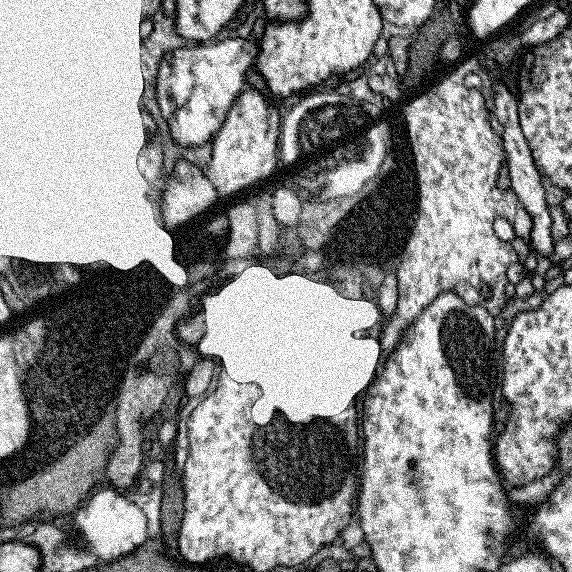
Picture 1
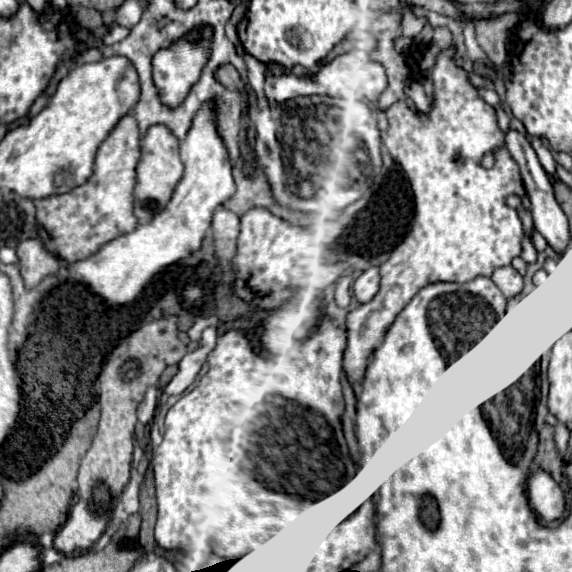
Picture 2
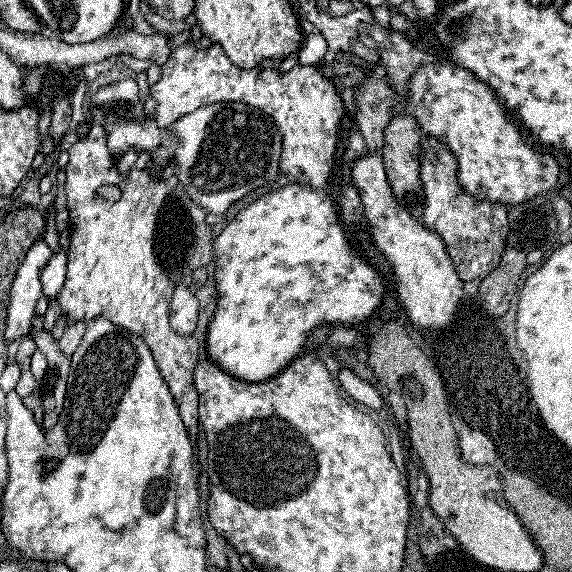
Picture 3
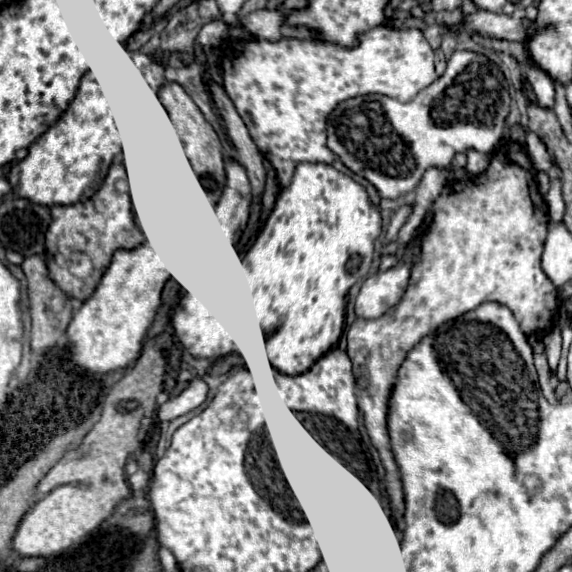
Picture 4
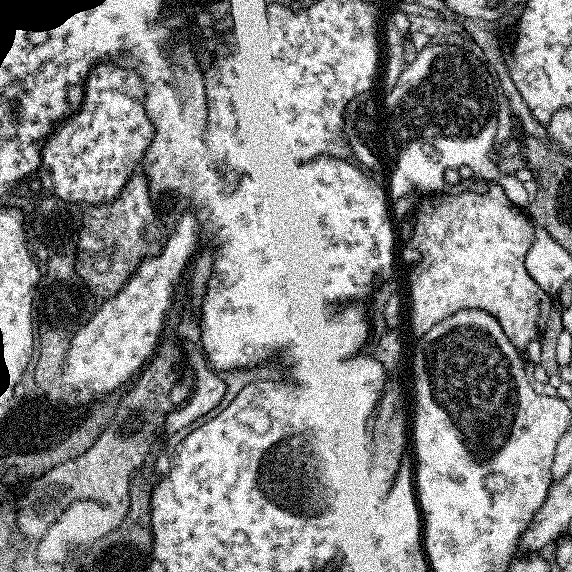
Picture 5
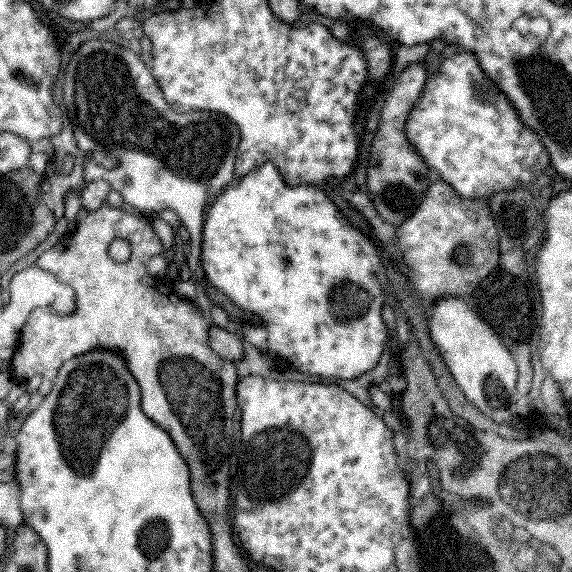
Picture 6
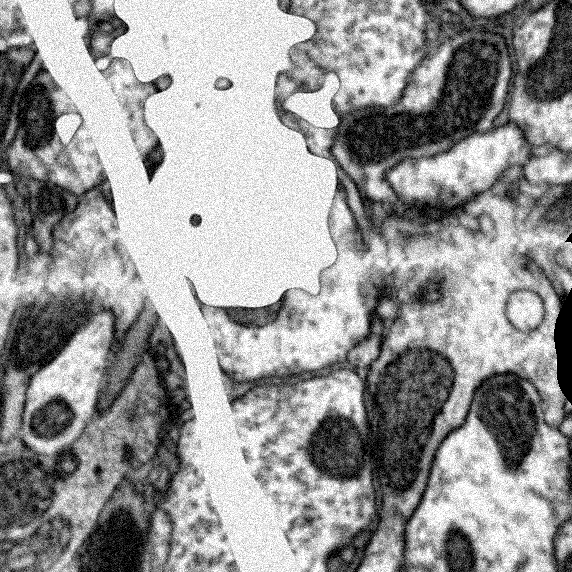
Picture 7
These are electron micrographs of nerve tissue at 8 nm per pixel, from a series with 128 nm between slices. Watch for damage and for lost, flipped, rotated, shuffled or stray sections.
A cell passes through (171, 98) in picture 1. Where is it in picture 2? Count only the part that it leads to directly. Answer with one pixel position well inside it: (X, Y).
(177, 67)

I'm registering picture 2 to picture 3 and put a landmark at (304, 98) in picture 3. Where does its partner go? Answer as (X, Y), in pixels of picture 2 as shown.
(249, 92)

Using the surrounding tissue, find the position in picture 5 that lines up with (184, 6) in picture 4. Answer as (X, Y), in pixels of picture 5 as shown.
(174, 12)

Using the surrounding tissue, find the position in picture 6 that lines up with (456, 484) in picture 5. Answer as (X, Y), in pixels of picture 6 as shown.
(106, 490)

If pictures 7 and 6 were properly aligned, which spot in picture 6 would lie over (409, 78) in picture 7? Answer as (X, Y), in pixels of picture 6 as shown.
(162, 83)

